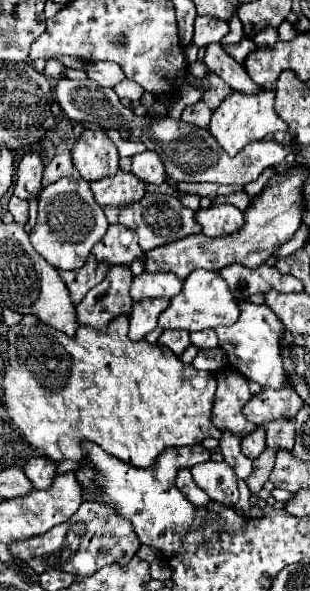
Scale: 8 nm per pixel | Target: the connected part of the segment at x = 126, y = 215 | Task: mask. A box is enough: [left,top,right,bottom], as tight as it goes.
[118,194,200,252]

